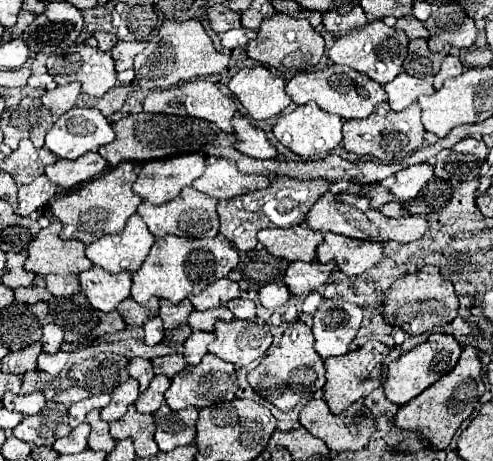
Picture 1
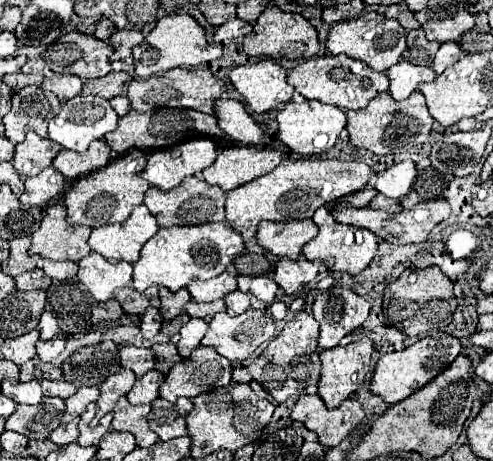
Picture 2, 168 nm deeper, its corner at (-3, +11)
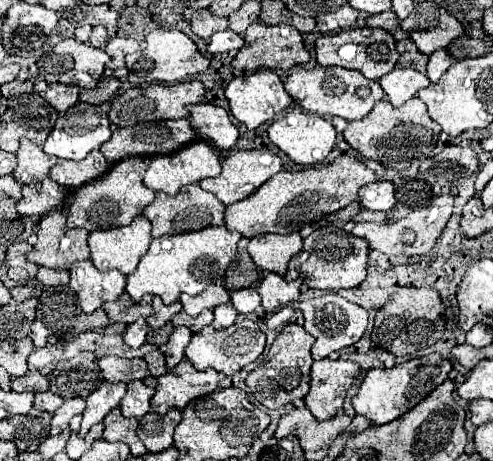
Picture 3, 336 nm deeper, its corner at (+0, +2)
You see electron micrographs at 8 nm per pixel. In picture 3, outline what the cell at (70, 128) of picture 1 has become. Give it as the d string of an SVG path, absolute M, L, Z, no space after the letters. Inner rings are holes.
M78 102L72 106L72 110L66 110L64 114L58 114L54 130L48 134L48 140L44 142L44 152L56 158L70 158L70 160L82 160L88 152L98 150L106 140L110 140L110 120L108 114L100 106L92 106L86 102Z

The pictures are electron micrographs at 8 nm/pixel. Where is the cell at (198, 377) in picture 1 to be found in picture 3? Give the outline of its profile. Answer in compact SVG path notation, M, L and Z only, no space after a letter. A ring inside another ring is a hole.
M184 358L168 374L160 376L156 394L150 400L156 414L166 414L170 408L184 410L186 404L204 394L212 394L218 388L218 372L212 368L194 370L192 362Z

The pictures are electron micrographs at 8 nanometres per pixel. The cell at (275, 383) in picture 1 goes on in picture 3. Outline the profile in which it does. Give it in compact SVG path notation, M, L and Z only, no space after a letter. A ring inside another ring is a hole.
M286 324L280 336L270 346L266 358L246 378L246 386L252 392L254 400L274 410L274 408L294 402L296 398L304 398L310 388L310 368L314 362L310 354L312 344L314 344L314 336L308 334L302 326Z

